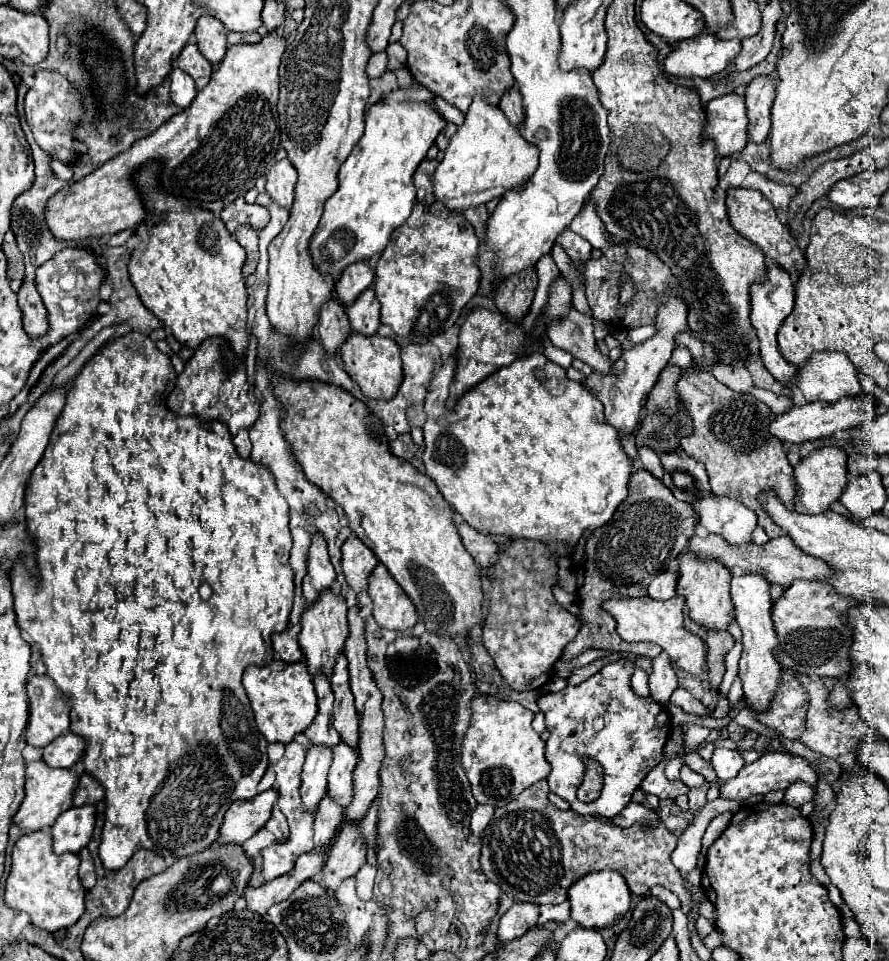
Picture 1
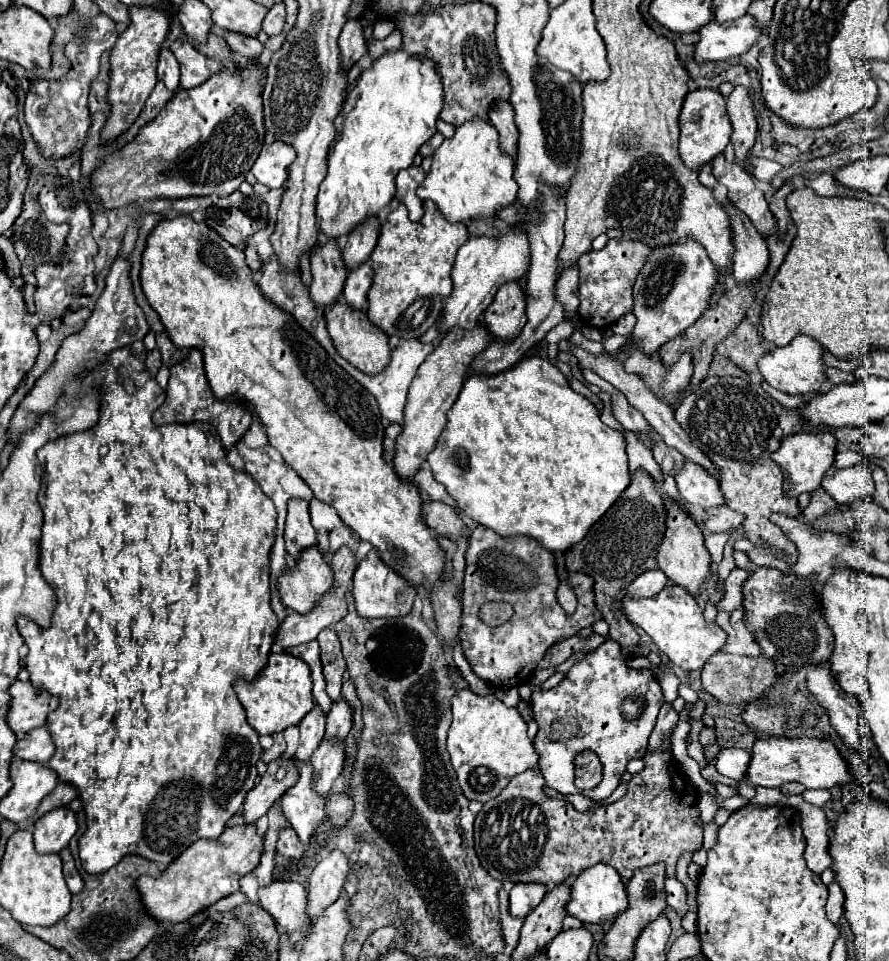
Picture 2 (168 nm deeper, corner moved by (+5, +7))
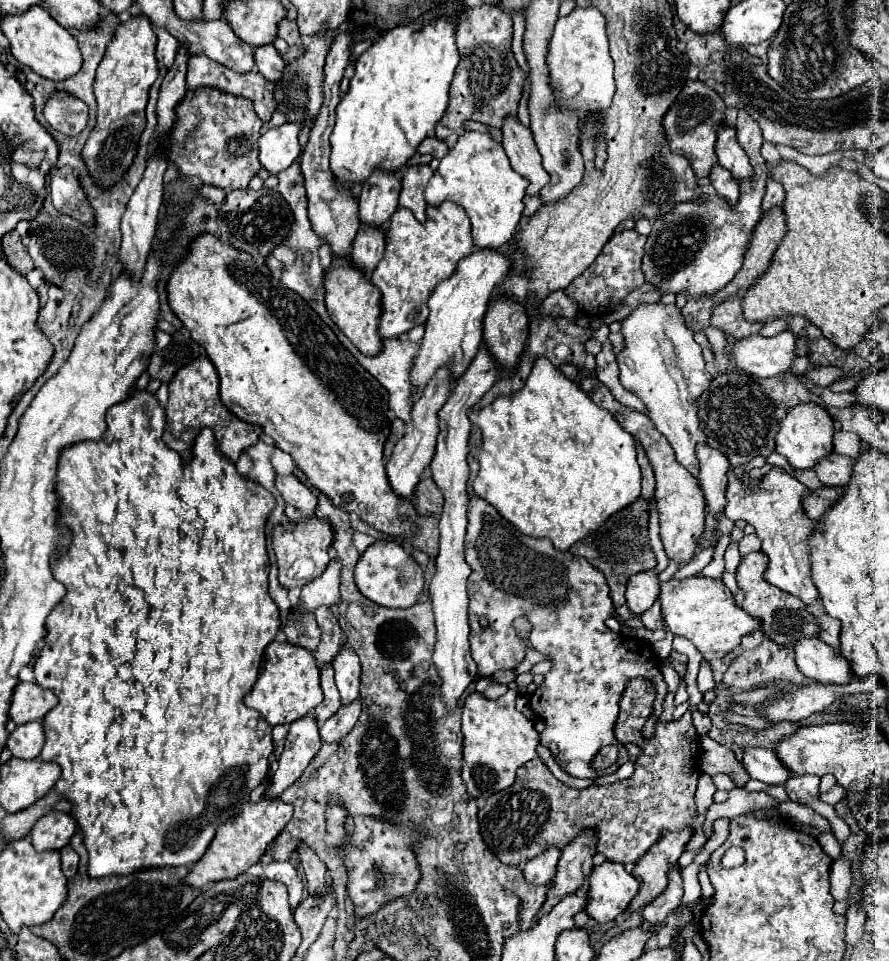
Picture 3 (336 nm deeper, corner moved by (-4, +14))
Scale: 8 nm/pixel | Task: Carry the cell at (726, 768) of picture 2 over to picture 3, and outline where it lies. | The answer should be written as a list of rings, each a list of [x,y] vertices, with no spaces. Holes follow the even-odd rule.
[[[761,746],[745,748],[741,766],[751,780],[761,780],[765,784],[785,784],[791,776],[791,772],[787,772],[787,768],[775,760],[775,752]]]

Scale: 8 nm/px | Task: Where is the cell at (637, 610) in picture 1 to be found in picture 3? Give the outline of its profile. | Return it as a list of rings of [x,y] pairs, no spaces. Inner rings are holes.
[[[693,576],[683,580],[673,578],[669,582],[663,582],[659,602],[661,602],[665,626],[675,636],[683,636],[691,640],[707,662],[715,658],[723,658],[741,644],[741,638],[745,634],[761,626],[759,620],[755,620],[735,604],[733,594],[729,592],[729,588],[723,586],[723,582],[705,576]]]

